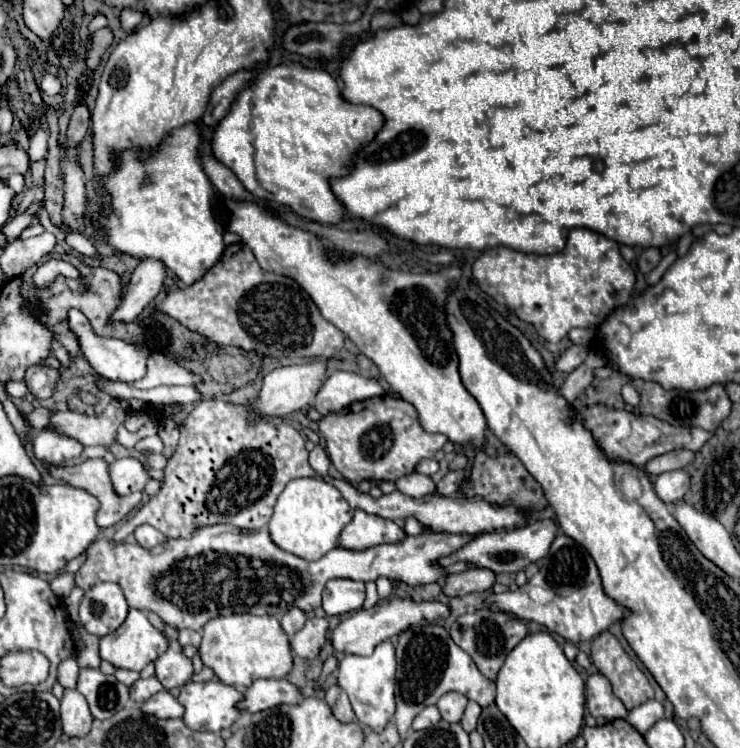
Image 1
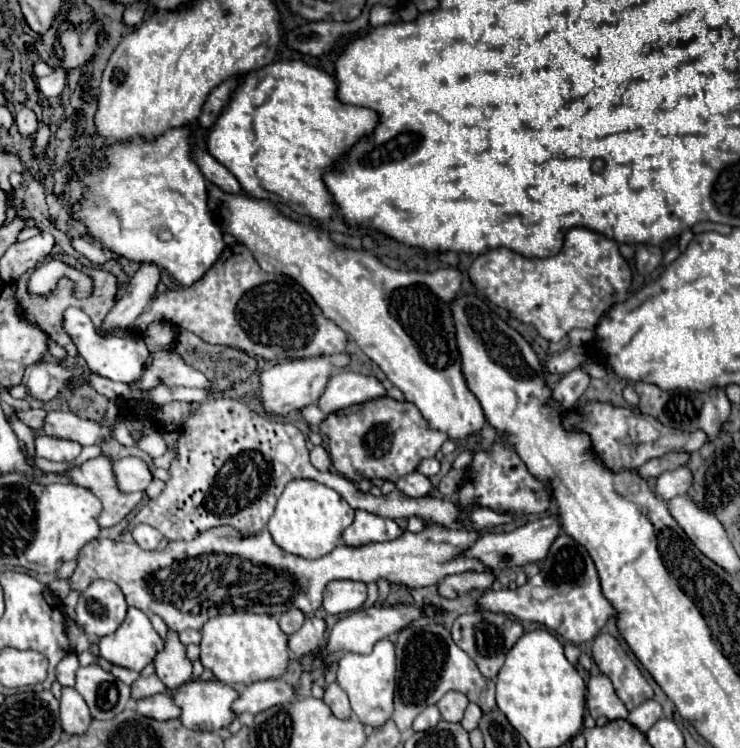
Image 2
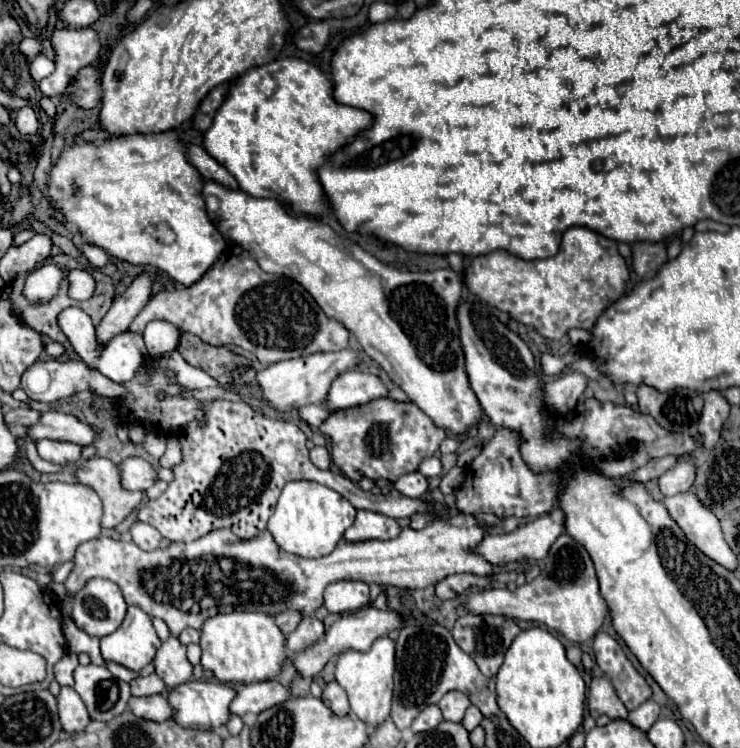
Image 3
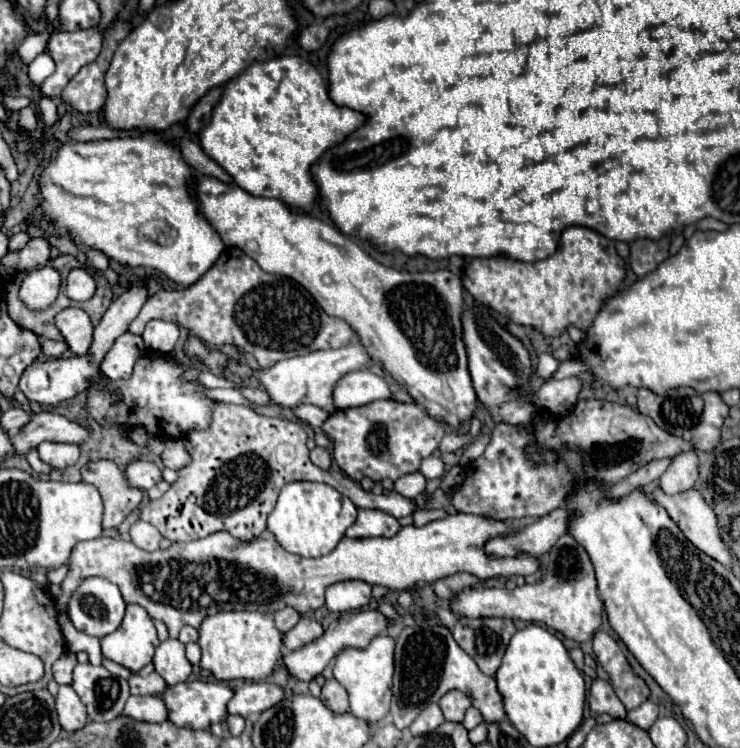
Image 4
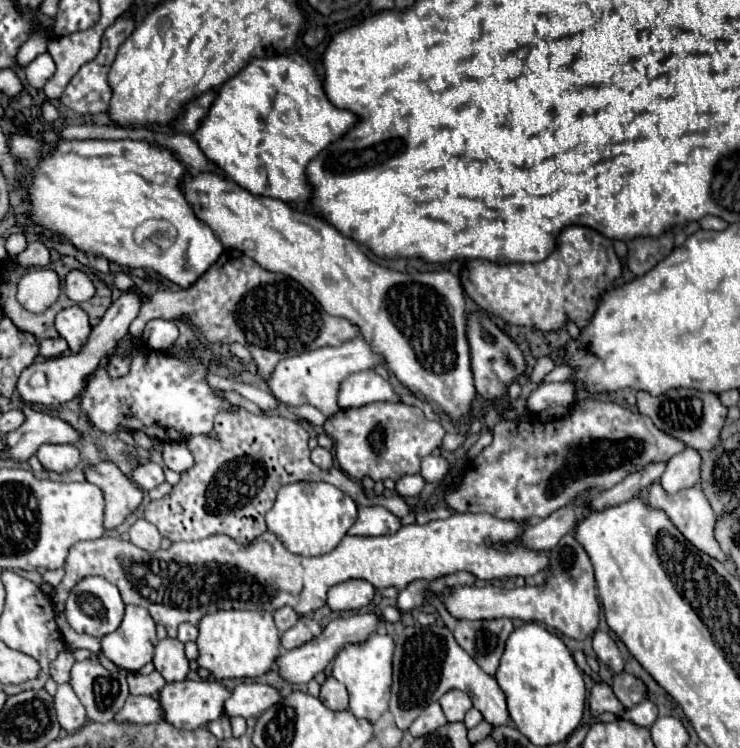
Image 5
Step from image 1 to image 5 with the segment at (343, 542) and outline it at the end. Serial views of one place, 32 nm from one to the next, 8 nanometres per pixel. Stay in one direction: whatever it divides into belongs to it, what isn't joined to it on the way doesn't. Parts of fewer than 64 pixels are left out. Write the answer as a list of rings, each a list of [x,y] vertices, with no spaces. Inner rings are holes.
[[[360,506],[358,518],[348,534],[352,536],[384,536],[400,530],[400,518],[384,506]]]

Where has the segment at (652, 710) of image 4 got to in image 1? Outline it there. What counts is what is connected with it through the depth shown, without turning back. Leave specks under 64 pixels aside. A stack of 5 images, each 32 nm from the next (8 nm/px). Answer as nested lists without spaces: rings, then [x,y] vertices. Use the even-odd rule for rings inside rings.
[[[648,700],[640,706],[636,706],[634,710],[630,710],[628,714],[628,722],[638,730],[638,732],[648,732],[648,728],[652,728],[652,724],[656,724],[656,720],[664,718],[664,708],[660,702],[656,700]]]

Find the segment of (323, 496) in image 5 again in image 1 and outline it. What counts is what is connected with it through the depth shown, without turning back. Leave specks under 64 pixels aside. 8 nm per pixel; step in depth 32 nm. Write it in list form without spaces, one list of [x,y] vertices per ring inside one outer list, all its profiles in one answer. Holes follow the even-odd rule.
[[[296,478],[290,480],[284,492],[278,496],[274,514],[268,522],[272,540],[286,552],[296,554],[304,560],[318,560],[332,548],[336,548],[340,532],[352,520],[354,510],[340,496],[340,492],[318,480],[318,478]]]

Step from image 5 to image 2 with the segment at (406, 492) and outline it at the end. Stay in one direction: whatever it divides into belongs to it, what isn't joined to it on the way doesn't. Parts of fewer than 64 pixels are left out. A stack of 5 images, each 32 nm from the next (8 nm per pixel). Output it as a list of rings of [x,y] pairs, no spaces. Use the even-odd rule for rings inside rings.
[[[412,472],[412,474],[406,474],[398,480],[398,490],[410,498],[422,498],[432,490],[432,484],[420,472]]]

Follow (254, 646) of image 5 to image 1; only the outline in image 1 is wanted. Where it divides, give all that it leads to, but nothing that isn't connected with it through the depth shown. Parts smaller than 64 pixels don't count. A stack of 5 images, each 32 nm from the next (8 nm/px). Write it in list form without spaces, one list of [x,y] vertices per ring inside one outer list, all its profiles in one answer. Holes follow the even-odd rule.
[[[230,614],[212,618],[202,630],[202,644],[200,644],[200,658],[204,666],[212,668],[214,674],[230,686],[248,686],[258,678],[284,678],[292,670],[292,650],[290,638],[280,628],[276,616],[254,616],[254,614]]]

